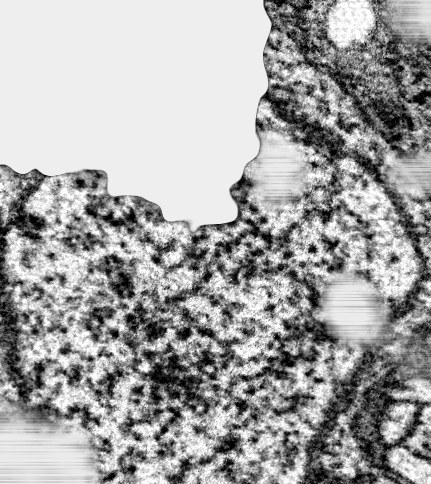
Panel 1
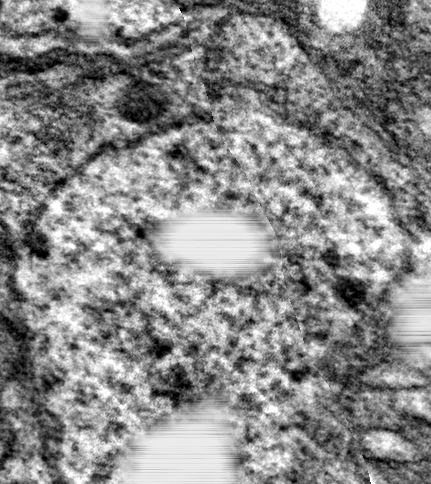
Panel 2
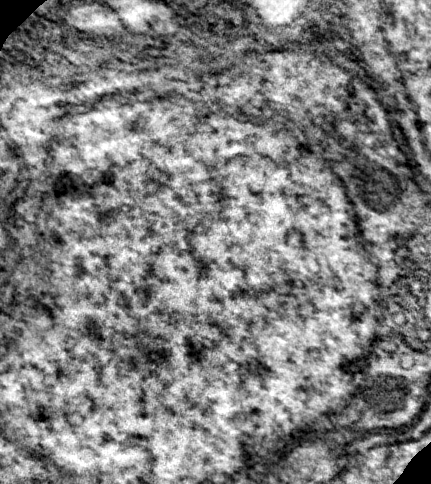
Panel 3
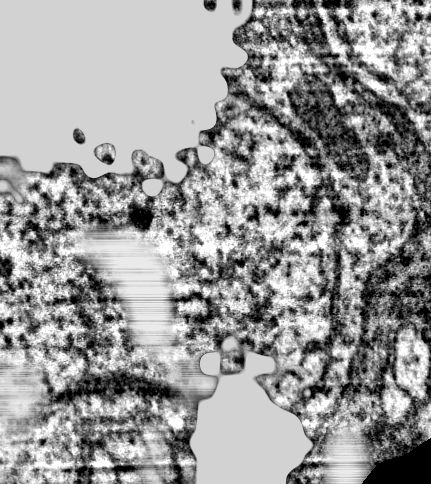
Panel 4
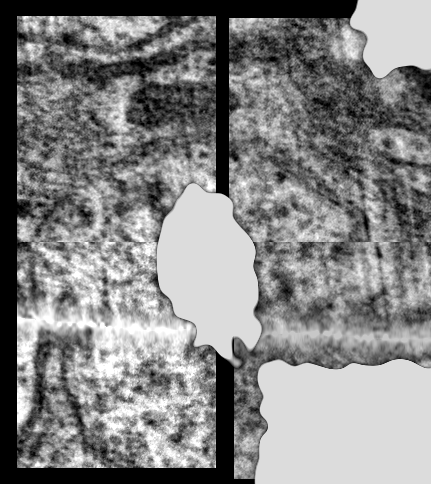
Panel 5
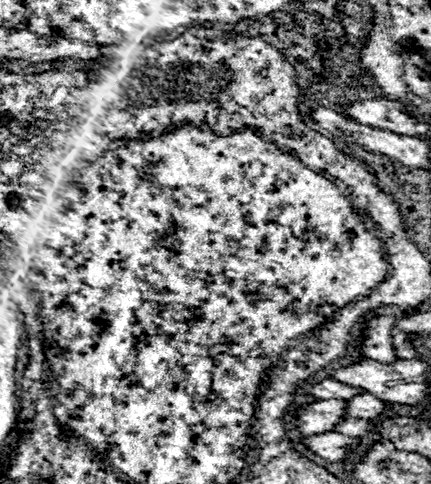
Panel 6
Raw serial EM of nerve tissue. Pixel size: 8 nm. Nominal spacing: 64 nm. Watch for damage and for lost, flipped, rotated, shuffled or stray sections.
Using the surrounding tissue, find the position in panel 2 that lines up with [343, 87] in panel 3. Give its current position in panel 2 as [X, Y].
[230, 25]

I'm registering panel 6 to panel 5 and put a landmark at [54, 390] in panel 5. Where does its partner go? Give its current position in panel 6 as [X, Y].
[32, 400]

